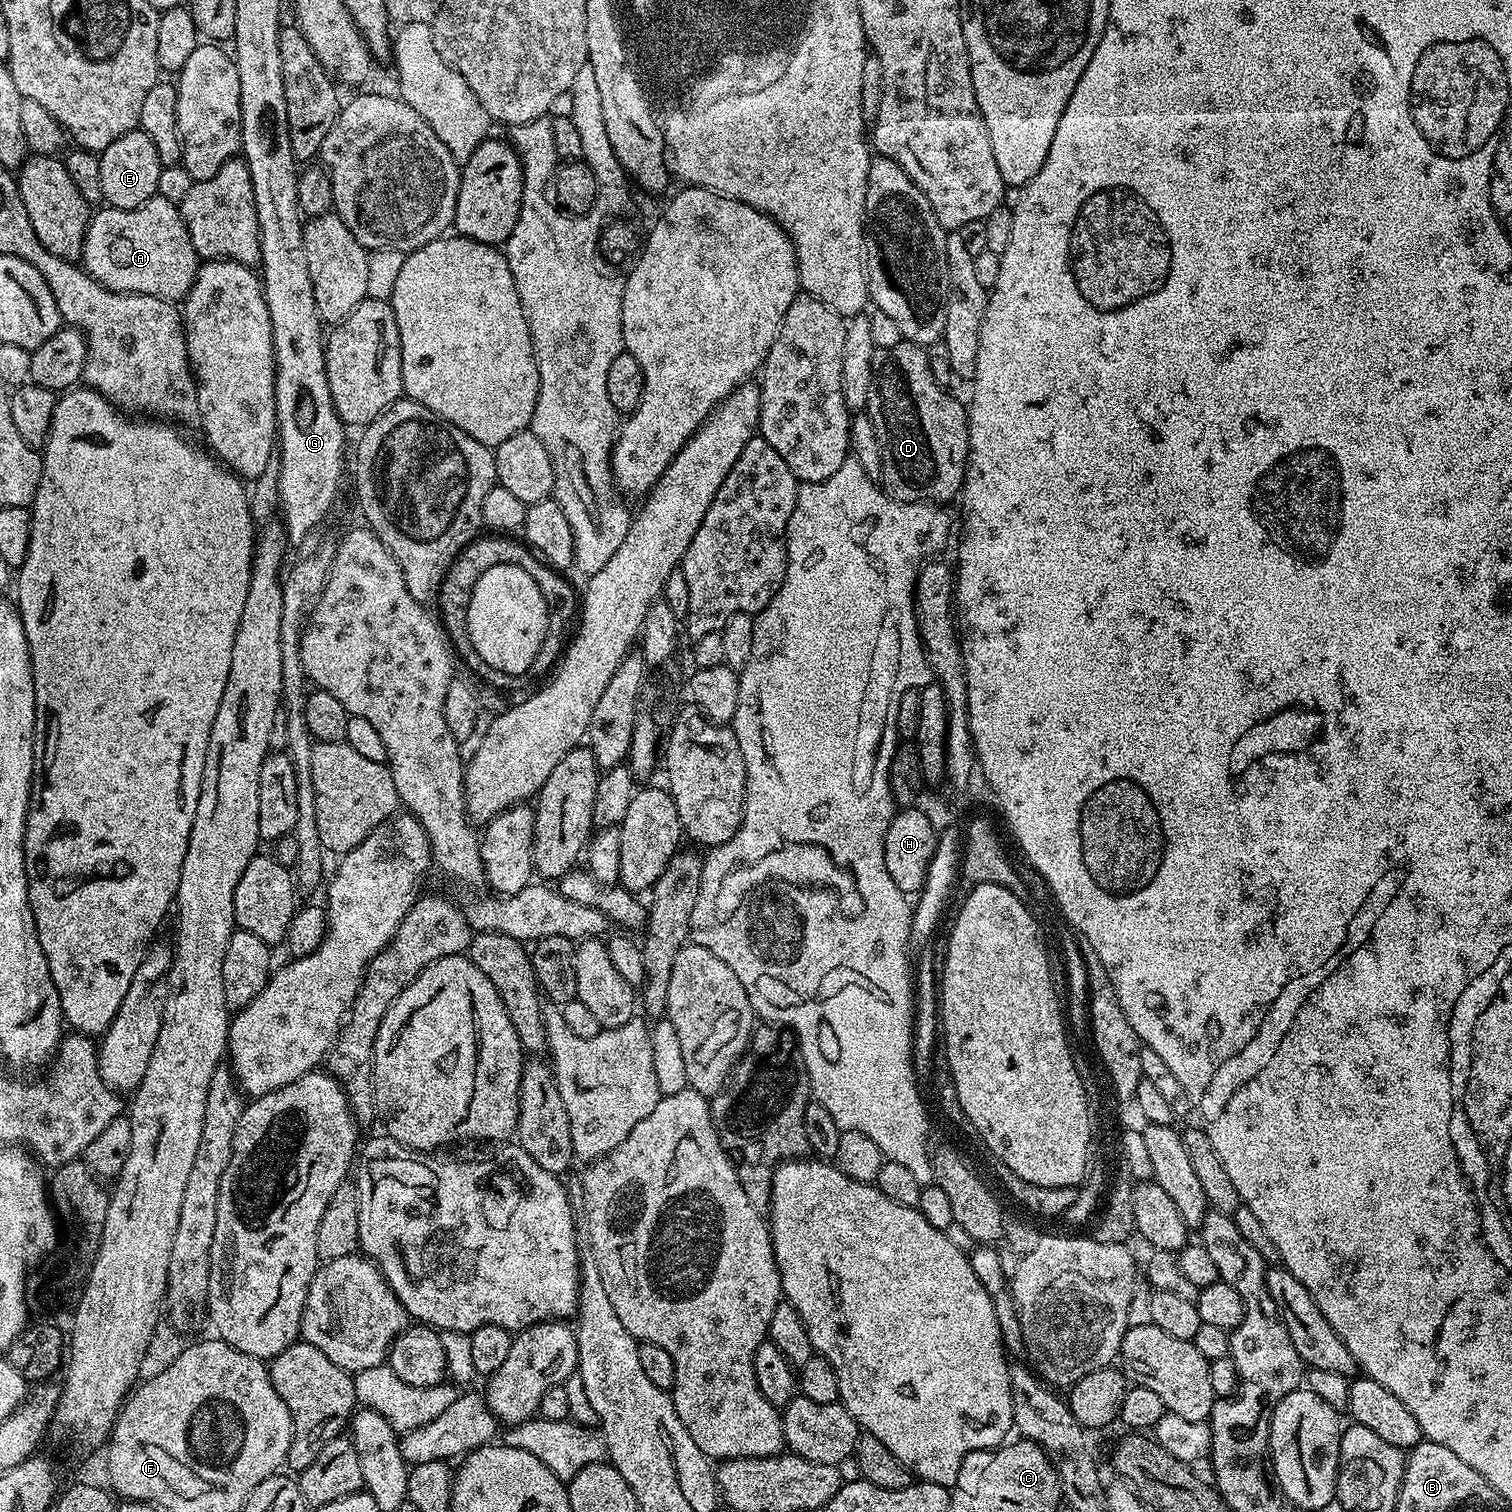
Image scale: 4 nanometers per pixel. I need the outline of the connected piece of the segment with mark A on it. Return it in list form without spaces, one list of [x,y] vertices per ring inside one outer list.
[[[157,194],[137,208],[104,206],[96,211],[91,213],[84,235],[84,271],[112,292],[133,292],[173,302],[183,301],[202,260],[190,242],[179,207]]]

